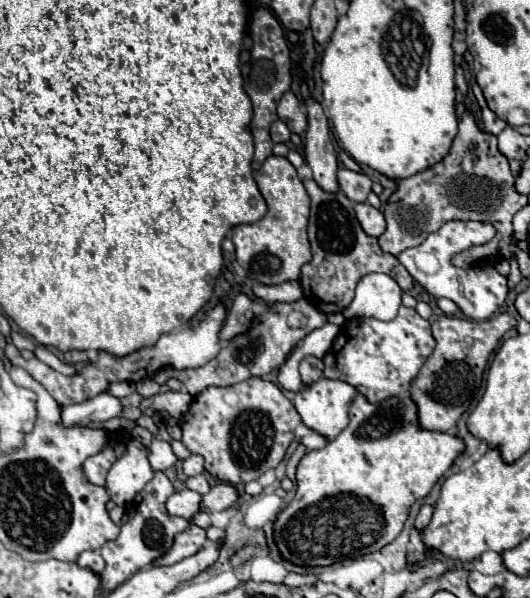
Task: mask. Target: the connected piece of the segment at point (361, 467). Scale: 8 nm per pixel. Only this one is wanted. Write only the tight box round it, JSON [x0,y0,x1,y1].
[274,396,464,566]

